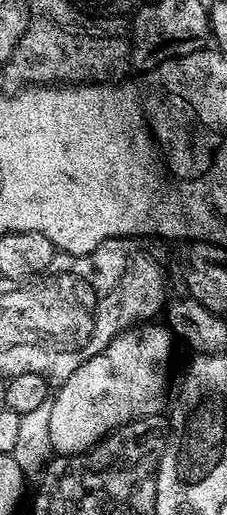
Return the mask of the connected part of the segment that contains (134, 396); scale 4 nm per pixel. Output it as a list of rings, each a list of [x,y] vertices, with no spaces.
[[[136,324],[121,330],[110,339],[104,350],[84,360],[68,378],[59,383],[60,391],[57,394],[55,391],[50,402],[50,444],[57,455],[83,454],[120,426],[135,422],[137,418],[151,418],[165,413],[170,402],[170,390],[168,394],[164,387],[164,369],[172,358],[174,338],[163,325],[152,325],[156,324]]]

